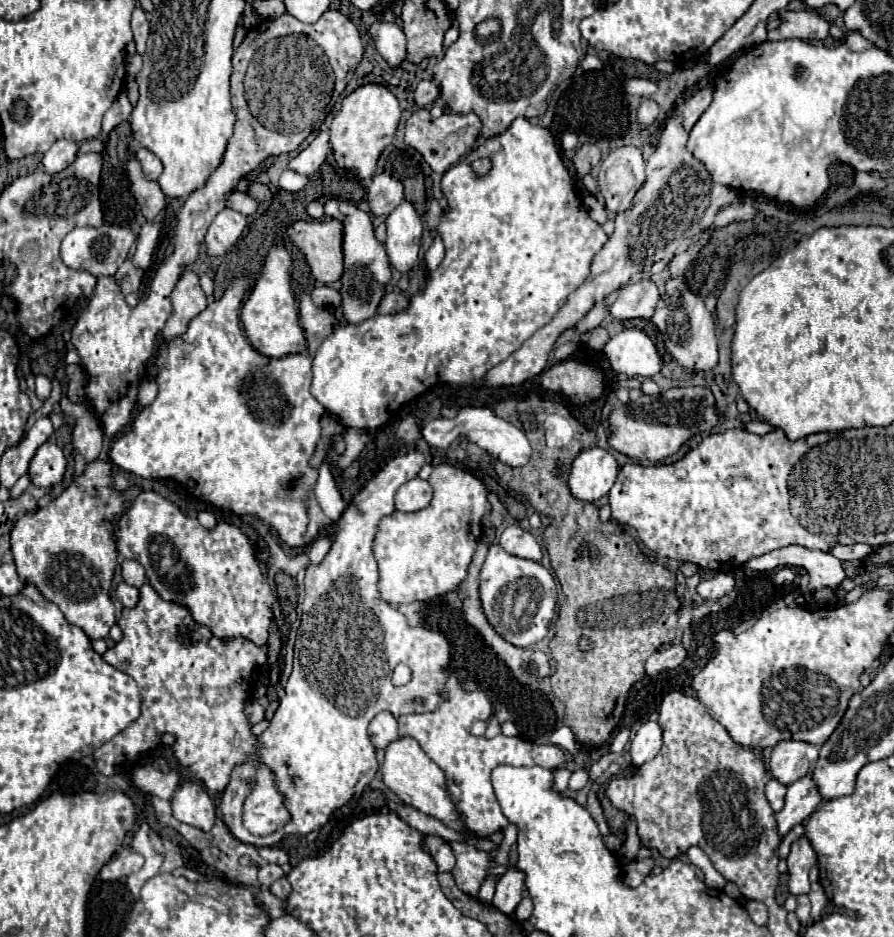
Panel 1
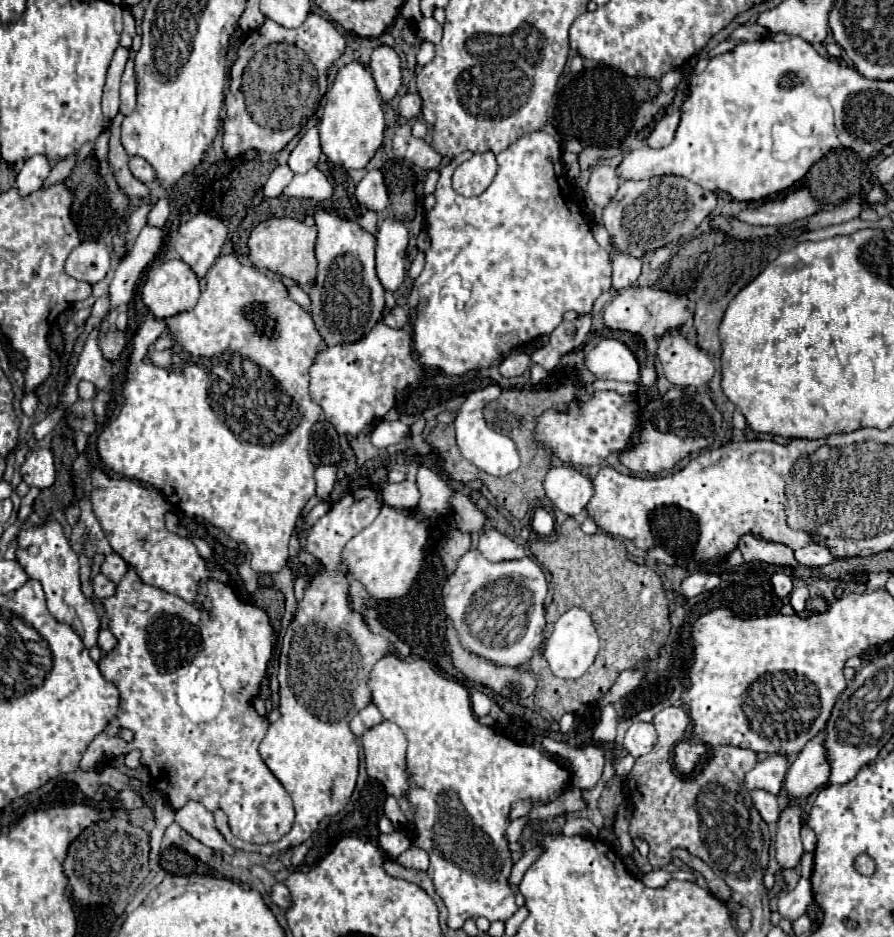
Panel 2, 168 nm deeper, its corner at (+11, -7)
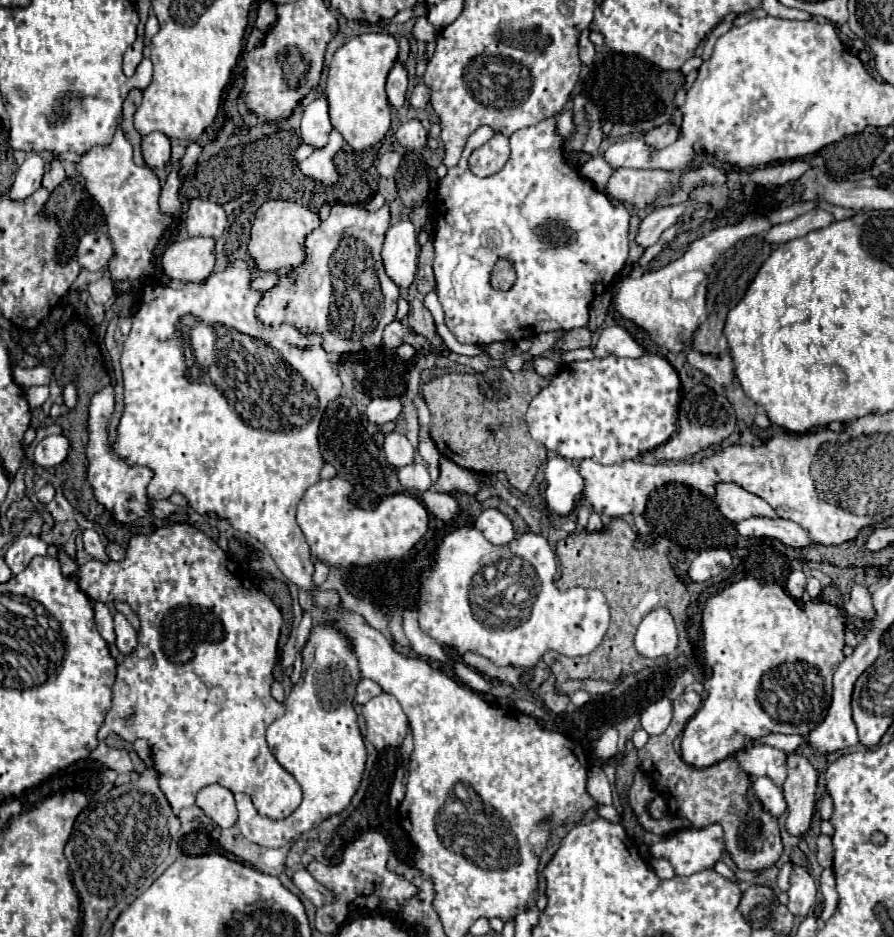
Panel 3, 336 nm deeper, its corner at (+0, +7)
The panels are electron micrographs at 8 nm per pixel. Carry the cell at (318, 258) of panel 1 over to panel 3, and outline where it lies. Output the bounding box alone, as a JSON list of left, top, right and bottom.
[248,200,322,272]

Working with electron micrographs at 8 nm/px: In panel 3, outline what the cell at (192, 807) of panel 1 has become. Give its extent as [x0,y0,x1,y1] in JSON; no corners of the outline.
[196,784,238,828]

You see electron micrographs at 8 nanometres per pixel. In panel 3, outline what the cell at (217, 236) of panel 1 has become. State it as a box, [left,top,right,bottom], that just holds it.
[186,200,228,240]

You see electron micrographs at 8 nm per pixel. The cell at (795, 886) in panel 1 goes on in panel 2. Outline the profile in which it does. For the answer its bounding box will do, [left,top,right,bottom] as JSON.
[775,802,803,868]

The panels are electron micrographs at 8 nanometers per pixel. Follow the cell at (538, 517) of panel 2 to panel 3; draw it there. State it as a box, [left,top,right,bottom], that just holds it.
[543,458,584,516]

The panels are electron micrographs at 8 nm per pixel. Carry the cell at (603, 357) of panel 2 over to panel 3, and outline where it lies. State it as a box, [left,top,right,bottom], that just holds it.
[594,326,644,358]

